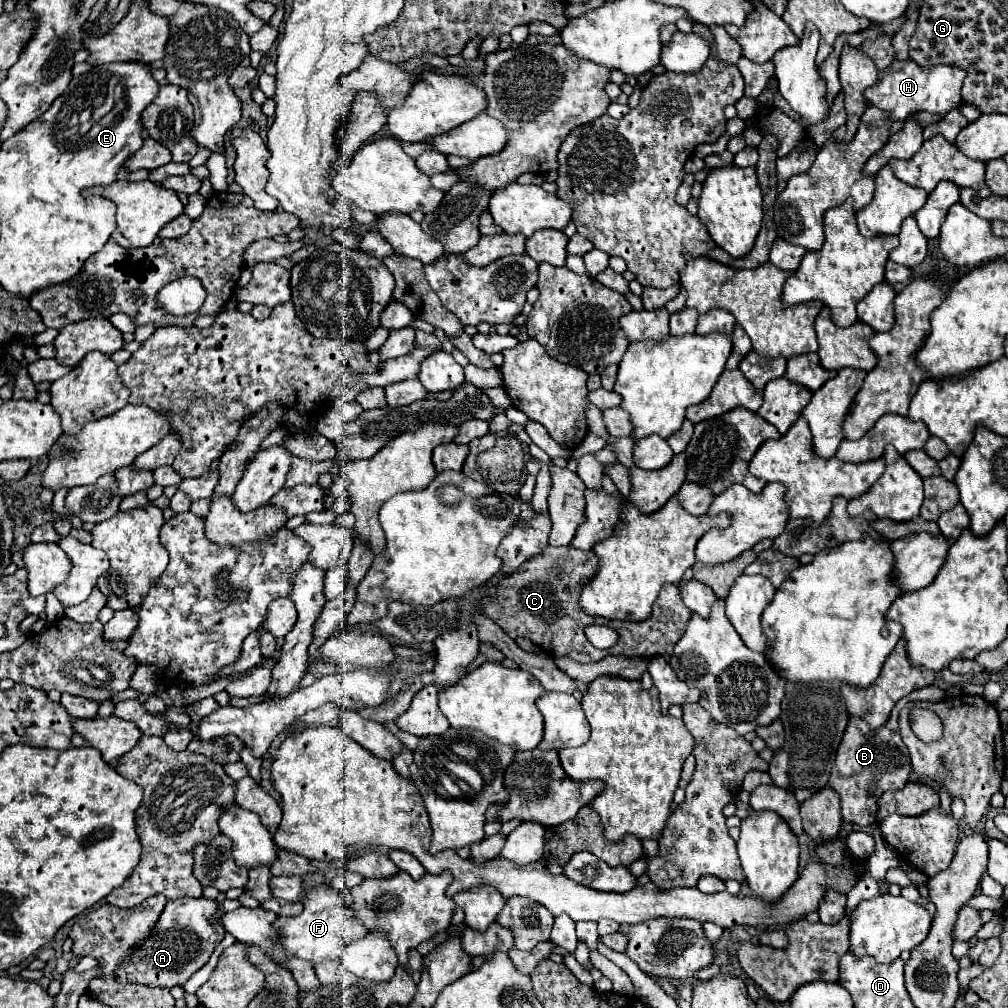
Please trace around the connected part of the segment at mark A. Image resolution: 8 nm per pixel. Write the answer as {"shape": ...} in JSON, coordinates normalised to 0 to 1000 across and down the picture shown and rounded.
{"shape":[[[182,890],[174,894],[166,894],[162,906],[158,908],[158,916],[152,920],[144,936],[132,941],[132,947],[122,953],[122,957],[114,963],[118,975],[138,975],[146,979],[182,979],[186,971],[197,963],[213,943],[213,939],[223,930],[223,922],[215,912],[215,894],[197,890]]]}

